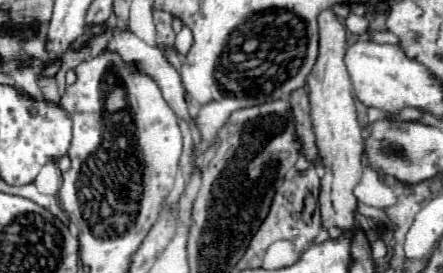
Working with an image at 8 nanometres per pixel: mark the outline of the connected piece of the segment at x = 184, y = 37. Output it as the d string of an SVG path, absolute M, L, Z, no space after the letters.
M184 26L178 34L176 34L176 50L184 56L188 50L190 50L190 46L192 46L192 42L194 42L194 36L192 36L192 30L188 28L188 26Z

